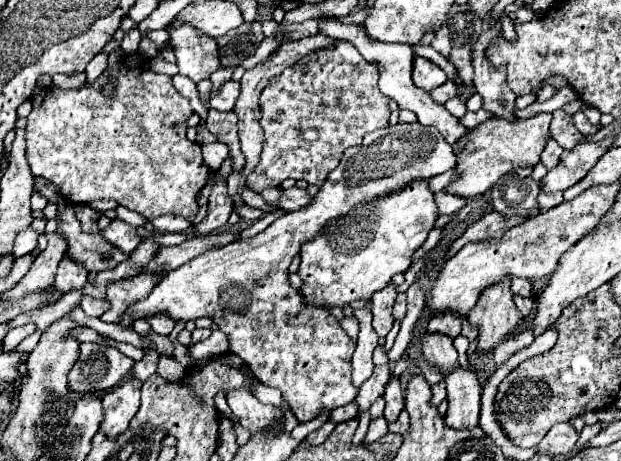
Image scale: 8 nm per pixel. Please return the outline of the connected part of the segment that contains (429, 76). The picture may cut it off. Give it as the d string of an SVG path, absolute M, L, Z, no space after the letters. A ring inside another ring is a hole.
M420 56L414 58L412 78L414 78L414 84L426 92L430 92L432 88L436 88L448 80L448 76L444 74L444 70L440 66L436 66L434 62L420 58Z

